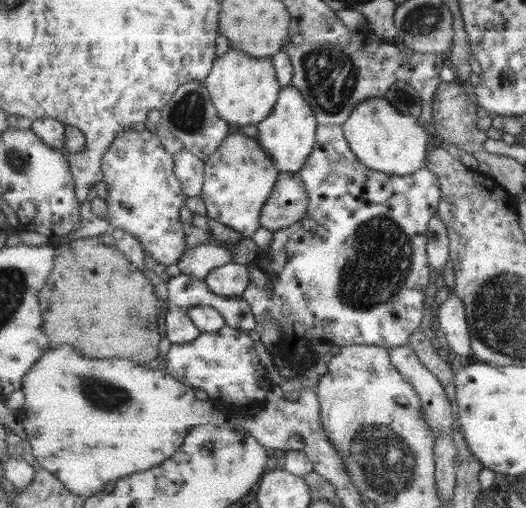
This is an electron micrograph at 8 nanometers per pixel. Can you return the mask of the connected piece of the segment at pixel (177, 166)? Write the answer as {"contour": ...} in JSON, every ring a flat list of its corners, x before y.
{"contour":[[182,149,174,156,174,171,181,182,184,193,188,197,199,197,204,187,204,160]]}

